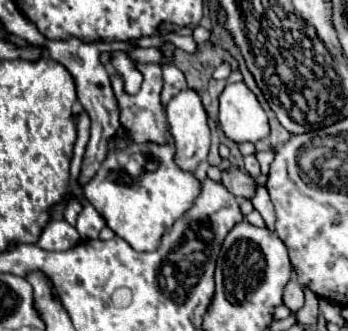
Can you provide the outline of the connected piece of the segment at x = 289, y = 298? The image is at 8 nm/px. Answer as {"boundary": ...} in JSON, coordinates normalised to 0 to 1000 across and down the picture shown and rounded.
{"boundary":[[[830,846],[819,876],[813,876],[813,918],[836,937],[836,943],[853,943],[865,924],[871,924],[871,876],[853,852]]]}

